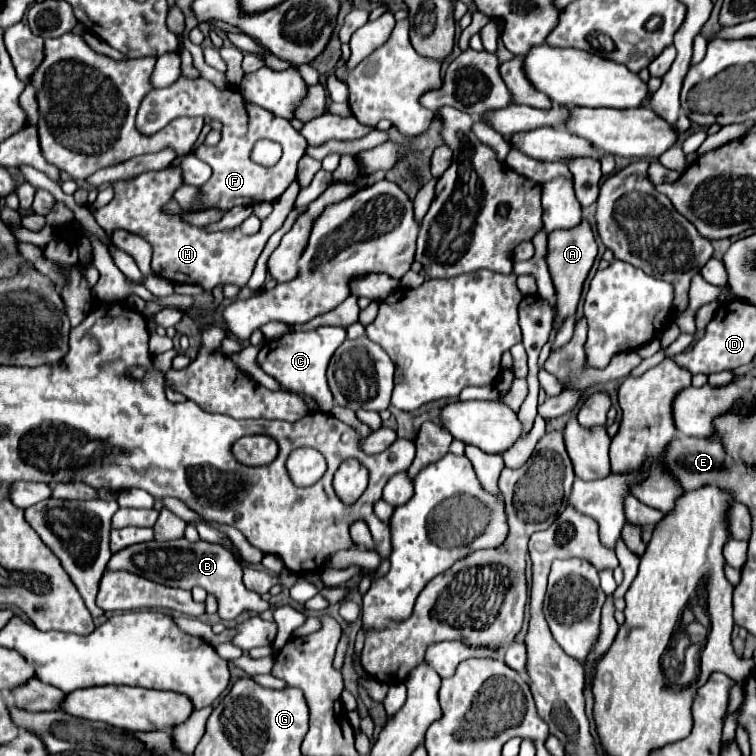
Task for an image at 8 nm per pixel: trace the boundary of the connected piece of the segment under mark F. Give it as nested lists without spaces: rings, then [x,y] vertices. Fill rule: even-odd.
[[[180,77],[176,83],[172,83],[166,89],[152,89],[150,97],[146,97],[140,105],[138,117],[136,117],[136,127],[140,133],[150,135],[158,133],[177,117],[212,117],[222,121],[222,139],[215,146],[201,144],[195,151],[204,163],[212,167],[212,177],[210,181],[202,187],[204,201],[200,209],[216,207],[216,209],[232,209],[234,205],[254,205],[260,201],[276,201],[284,189],[294,181],[297,173],[298,161],[305,154],[308,145],[306,139],[286,121],[284,117],[276,117],[274,113],[246,103],[238,91],[238,87],[228,87],[226,91],[218,91],[210,81],[198,77]],[[154,113],[156,119],[148,119],[148,115]],[[270,137],[272,141],[280,143],[284,149],[282,159],[276,163],[276,167],[262,167],[256,165],[250,159],[252,147],[258,139]]]

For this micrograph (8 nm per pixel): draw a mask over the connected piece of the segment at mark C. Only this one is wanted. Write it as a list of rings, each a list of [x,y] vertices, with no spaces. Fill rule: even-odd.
[[[332,325],[318,327],[318,329],[312,329],[306,333],[290,331],[286,335],[282,335],[278,341],[266,341],[258,353],[258,363],[282,387],[314,397],[320,403],[320,409],[324,413],[330,413],[332,393],[328,389],[326,369],[328,369],[330,357],[344,343],[344,339],[346,339],[346,331],[342,327],[332,327]]]

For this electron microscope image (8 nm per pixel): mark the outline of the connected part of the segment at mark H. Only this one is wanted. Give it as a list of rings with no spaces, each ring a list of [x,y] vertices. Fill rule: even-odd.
[[[166,167],[160,171],[146,171],[132,179],[116,181],[114,199],[96,211],[96,223],[102,225],[106,237],[112,245],[112,233],[116,229],[126,229],[142,235],[154,247],[152,271],[158,277],[170,279],[170,283],[192,283],[200,285],[206,291],[212,291],[216,285],[238,285],[246,287],[256,259],[260,257],[268,239],[262,239],[262,231],[256,235],[246,235],[240,227],[224,231],[208,231],[206,227],[196,227],[186,223],[180,215],[164,211],[164,205],[172,201],[172,195],[178,187],[184,185],[180,167]]]

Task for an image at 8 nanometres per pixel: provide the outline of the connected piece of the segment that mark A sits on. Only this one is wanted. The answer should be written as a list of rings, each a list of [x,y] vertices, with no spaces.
[[[582,219],[580,225],[576,225],[574,229],[560,229],[560,231],[552,231],[548,233],[548,267],[554,279],[554,287],[556,287],[556,311],[560,315],[558,325],[576,311],[578,301],[580,301],[580,293],[582,293],[582,285],[584,279],[588,277],[590,267],[594,265],[594,259],[598,255],[598,243],[594,239],[594,231],[588,219]]]

